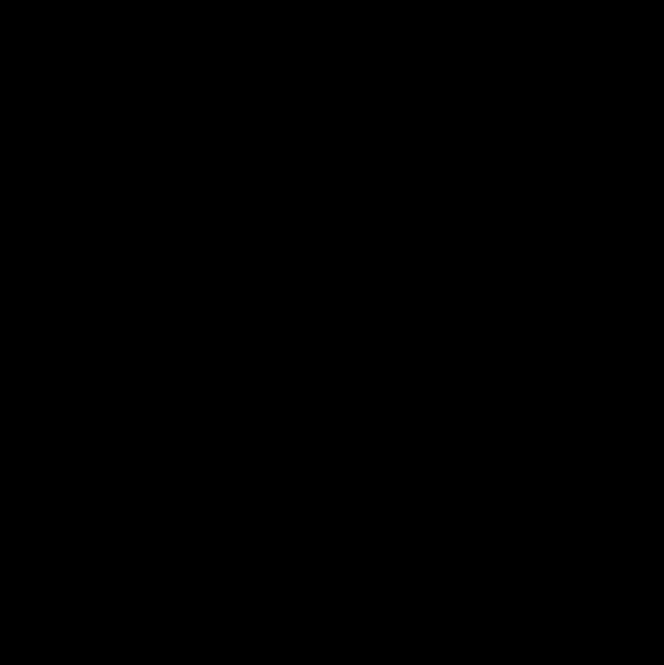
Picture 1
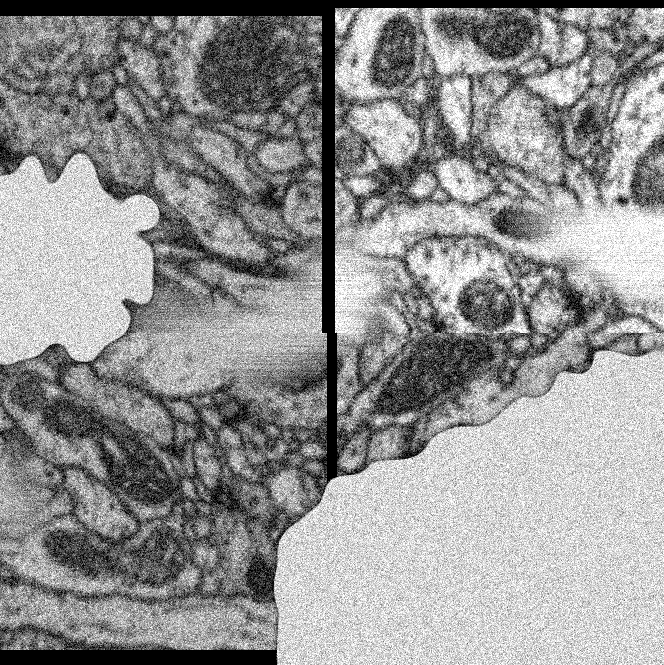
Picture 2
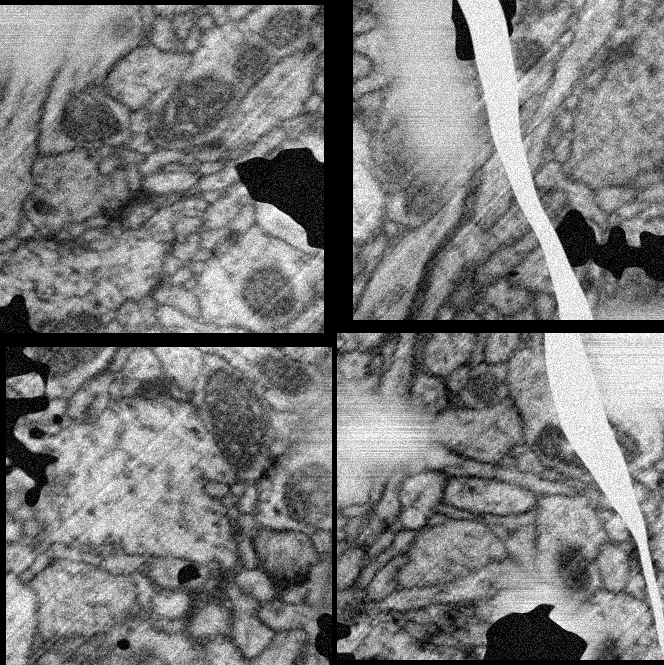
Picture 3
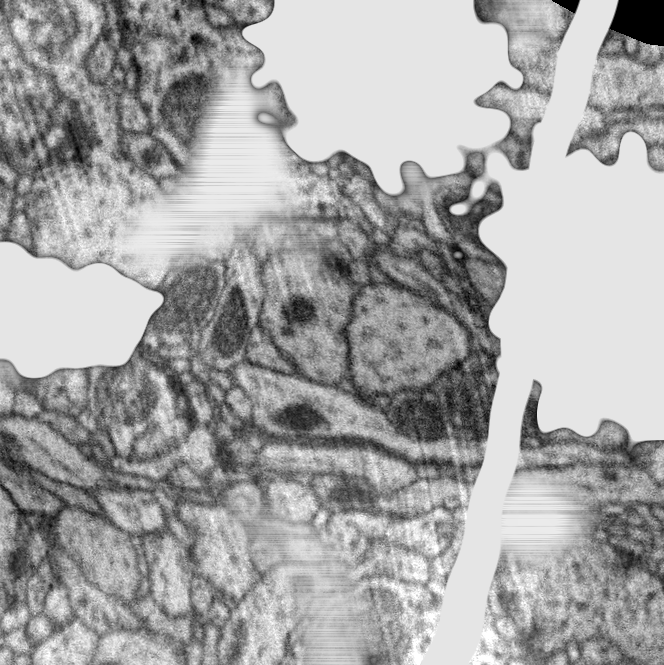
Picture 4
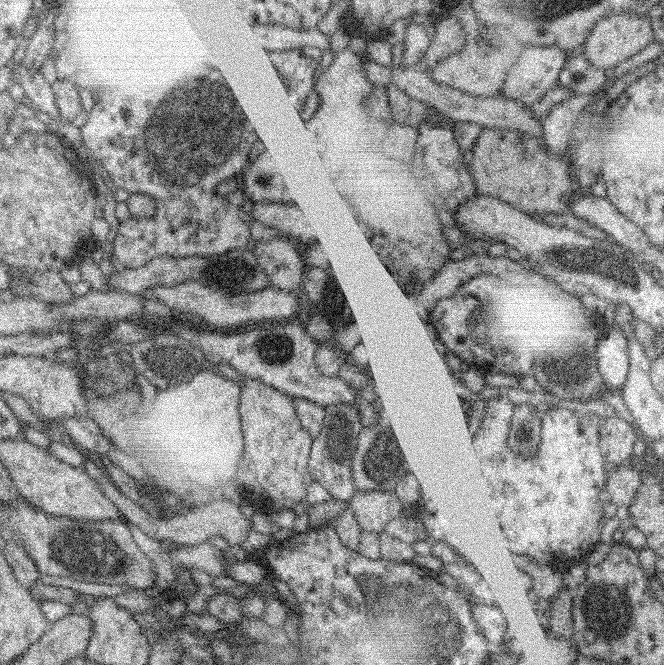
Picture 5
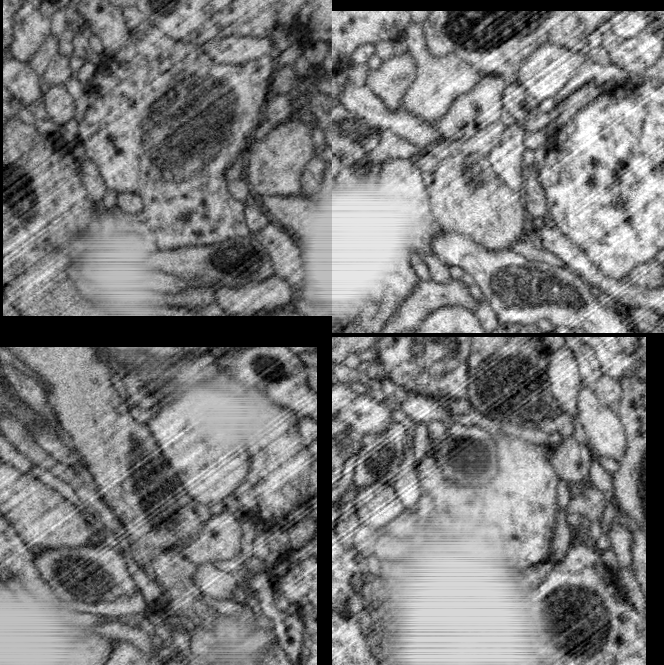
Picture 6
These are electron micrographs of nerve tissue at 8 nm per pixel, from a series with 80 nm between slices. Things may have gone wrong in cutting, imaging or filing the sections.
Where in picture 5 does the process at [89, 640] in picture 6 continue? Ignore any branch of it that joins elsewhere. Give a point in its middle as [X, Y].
[67, 639]

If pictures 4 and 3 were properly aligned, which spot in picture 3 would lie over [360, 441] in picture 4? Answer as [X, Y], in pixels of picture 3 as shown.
[429, 261]

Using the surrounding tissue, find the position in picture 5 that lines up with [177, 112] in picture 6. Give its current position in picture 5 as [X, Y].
[182, 119]

